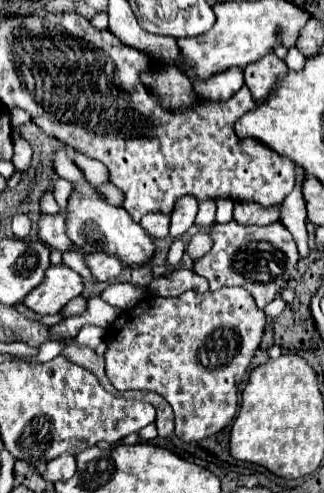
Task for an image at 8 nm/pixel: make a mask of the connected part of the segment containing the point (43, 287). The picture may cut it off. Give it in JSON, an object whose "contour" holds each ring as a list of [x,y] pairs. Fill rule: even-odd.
{"contour":[[[64,264],[50,266],[46,270],[46,280],[42,280],[42,284],[38,284],[38,288],[34,288],[34,292],[30,292],[22,304],[40,316],[50,316],[58,314],[66,302],[76,298],[80,292],[82,278],[74,270]]]}

